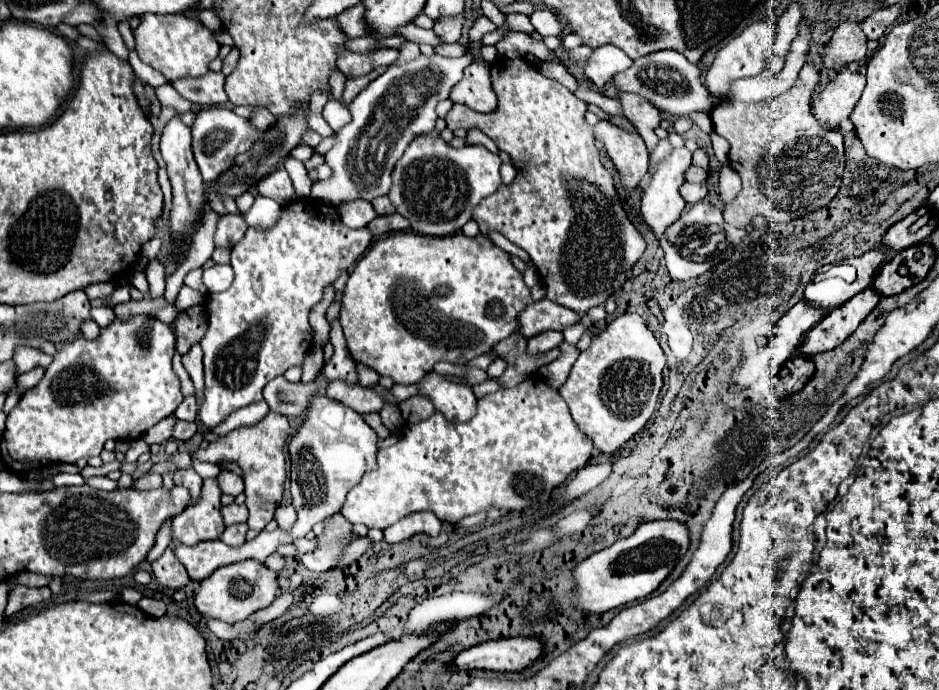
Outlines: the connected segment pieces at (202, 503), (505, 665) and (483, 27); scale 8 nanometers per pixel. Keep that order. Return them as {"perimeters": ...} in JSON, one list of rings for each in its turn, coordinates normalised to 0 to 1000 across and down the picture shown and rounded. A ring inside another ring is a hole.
{"perimeters":[[[[219,694],[213,726],[183,752],[183,781],[196,790],[232,781],[241,767],[234,743],[234,717],[230,694]]],[[[545,923],[532,929],[518,929],[515,935],[505,935],[503,941],[494,941],[494,946],[481,955],[481,970],[515,970],[515,972],[537,972],[537,975],[554,975],[564,967],[575,946],[579,946],[579,935],[575,929],[567,929],[564,923]]],[[[511,23],[505,38],[501,42],[499,61],[512,58],[515,51],[523,48],[528,42],[526,33],[518,23]]]]}

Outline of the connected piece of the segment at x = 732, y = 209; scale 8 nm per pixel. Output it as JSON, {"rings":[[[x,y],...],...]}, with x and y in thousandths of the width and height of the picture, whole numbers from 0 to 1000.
{"rings":[[[856,94],[848,120],[833,138],[809,149],[786,149],[780,143],[769,146],[758,164],[760,190],[777,207],[777,242],[790,259],[788,283],[771,300],[771,317],[782,329],[794,329],[805,312],[814,312],[824,323],[839,323],[856,314],[869,303],[882,297],[895,274],[899,251],[899,201],[892,190],[878,187],[863,161],[865,132],[871,123],[871,103],[865,94]]]}

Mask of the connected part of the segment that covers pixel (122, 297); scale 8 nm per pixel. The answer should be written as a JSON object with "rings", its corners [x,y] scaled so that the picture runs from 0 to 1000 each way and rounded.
{"rings":[[[130,413],[130,416],[124,416],[124,422],[117,428],[117,430],[113,430],[111,436],[115,439],[115,445],[121,445],[121,442],[126,442],[126,439],[132,439],[132,436],[136,436],[138,433],[138,413]]]}

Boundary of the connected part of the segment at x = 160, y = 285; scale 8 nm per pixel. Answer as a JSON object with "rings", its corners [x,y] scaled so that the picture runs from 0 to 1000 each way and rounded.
{"rings":[[[160,375],[155,387],[155,401],[160,410],[160,430],[168,433],[175,428],[175,384],[168,375]]]}

